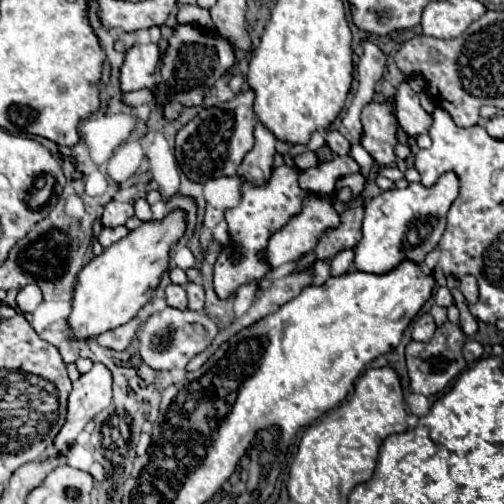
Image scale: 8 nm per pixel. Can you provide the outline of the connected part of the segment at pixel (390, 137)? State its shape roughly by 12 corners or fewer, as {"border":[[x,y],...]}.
{"border":[[394,96],[362,110],[362,146],[378,166],[396,160]]}

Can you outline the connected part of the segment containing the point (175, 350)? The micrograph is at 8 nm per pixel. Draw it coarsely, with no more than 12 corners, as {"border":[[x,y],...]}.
{"border":[[166,306],[140,328],[152,370],[184,368],[206,350],[216,324]]}

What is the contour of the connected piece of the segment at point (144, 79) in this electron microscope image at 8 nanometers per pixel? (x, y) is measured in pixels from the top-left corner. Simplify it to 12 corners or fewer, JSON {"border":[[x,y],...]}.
{"border":[[136,44],[120,70],[122,92],[154,86],[158,44]]}

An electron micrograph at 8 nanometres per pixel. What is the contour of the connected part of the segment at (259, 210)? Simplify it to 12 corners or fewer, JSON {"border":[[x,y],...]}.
{"border":[[298,168],[242,180],[214,264],[220,300],[270,272],[266,244],[312,196]]}

